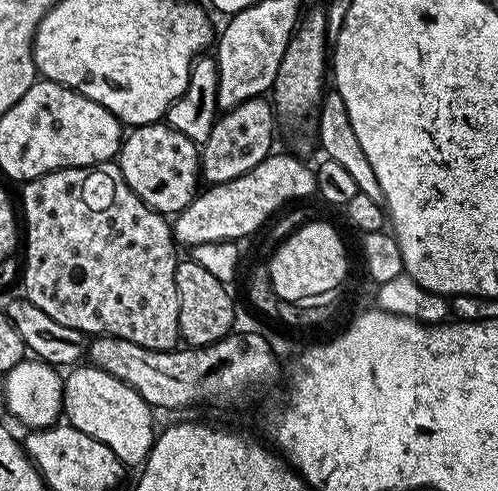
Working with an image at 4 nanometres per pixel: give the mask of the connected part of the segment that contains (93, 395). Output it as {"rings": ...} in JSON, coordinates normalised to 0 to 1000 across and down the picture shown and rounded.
{"rings":[[[181,739],[147,745],[135,760],[124,831],[135,864],[227,914],[255,953],[293,943],[311,902],[313,872],[311,843],[291,813],[265,786]]]}

